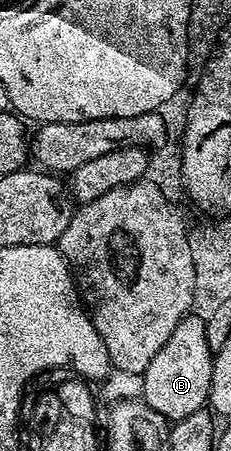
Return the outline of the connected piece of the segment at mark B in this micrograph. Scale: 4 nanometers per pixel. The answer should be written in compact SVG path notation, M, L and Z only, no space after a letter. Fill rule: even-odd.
M196 314L186 316L145 368L142 399L167 420L183 420L201 411L209 401L213 352L208 346L205 321Z

